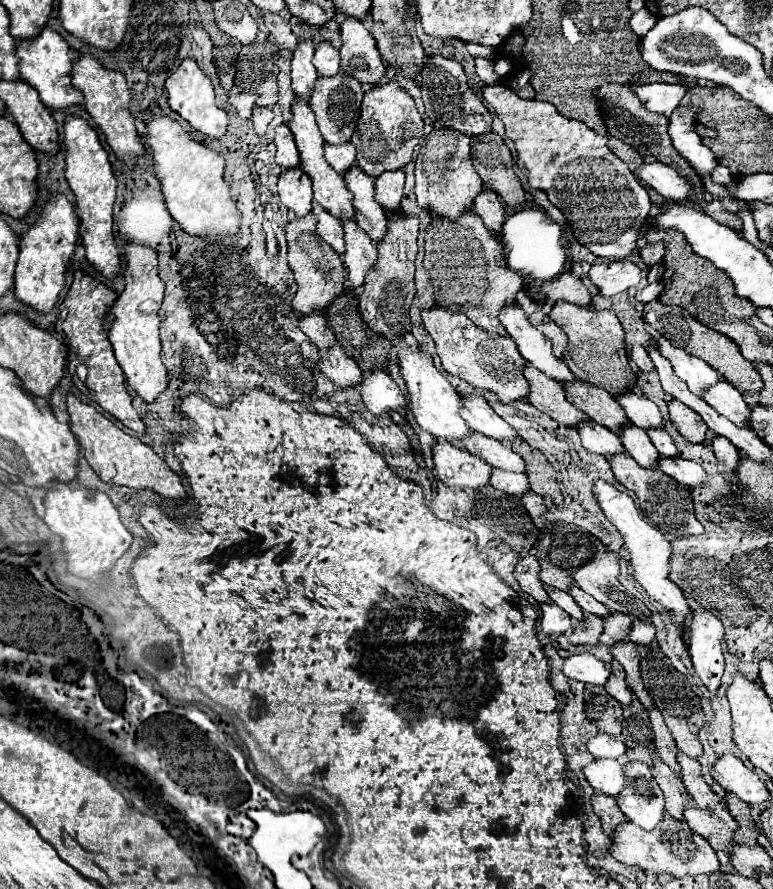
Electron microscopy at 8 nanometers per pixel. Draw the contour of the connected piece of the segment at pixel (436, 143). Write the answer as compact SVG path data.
M436 127L422 139L416 157L414 185L414 193L420 207L444 215L448 219L456 219L462 211L472 209L472 201L482 191L482 187L484 183L478 177L470 159L470 139L464 137L464 133L456 133L456 129Z

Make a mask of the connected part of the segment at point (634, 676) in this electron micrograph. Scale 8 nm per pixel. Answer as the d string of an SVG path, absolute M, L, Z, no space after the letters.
M624 639L624 641L616 641L610 649L612 657L618 659L622 663L622 667L626 669L626 675L628 675L628 683L630 687L634 687L634 691L638 693L646 693L644 685L642 685L642 677L640 677L640 657L638 657L638 647Z

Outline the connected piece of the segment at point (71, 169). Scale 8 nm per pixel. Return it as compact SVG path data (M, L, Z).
M68 117L64 123L66 147L66 179L80 209L80 235L86 247L86 259L106 279L116 279L120 273L120 249L112 231L112 207L116 201L116 177L112 173L108 153L100 145L96 131L80 117Z

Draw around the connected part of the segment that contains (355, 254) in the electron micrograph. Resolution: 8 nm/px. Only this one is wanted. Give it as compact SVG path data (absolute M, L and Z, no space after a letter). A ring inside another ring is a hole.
M338 217L344 227L346 253L342 261L348 269L348 287L352 291L360 291L366 271L376 263L376 243L348 217Z

